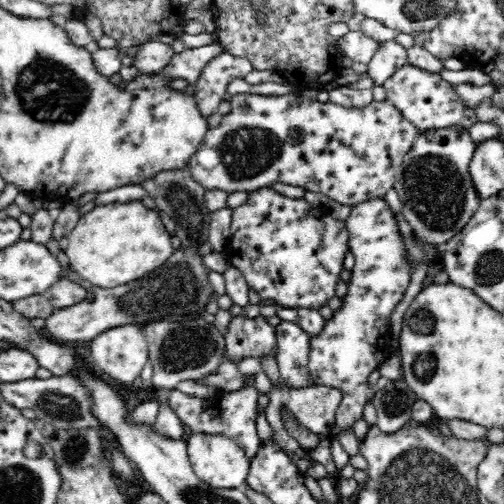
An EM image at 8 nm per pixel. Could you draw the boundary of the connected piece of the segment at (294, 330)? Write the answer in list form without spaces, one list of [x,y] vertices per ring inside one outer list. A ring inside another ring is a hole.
[[[286,320],[275,326],[275,335],[275,359],[284,383],[296,389],[314,385],[307,371],[311,336],[294,322]]]

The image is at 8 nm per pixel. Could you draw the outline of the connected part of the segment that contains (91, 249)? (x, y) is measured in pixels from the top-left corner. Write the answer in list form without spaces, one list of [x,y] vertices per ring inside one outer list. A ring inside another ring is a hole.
[[[134,200],[125,204],[95,206],[92,212],[81,216],[67,237],[65,253],[71,267],[82,279],[99,288],[114,288],[142,278],[166,260],[170,261],[168,256],[174,255],[175,249],[159,212],[148,210],[140,202]]]

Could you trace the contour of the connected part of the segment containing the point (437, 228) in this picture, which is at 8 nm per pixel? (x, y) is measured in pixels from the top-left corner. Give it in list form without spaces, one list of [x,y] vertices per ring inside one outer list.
[[[456,125],[455,127],[432,129],[419,133],[407,155],[404,156],[393,187],[402,202],[401,212],[405,220],[422,241],[428,241],[434,246],[447,244],[463,230],[472,216],[475,216],[483,201],[480,199],[469,173],[469,162],[476,147],[468,129]]]

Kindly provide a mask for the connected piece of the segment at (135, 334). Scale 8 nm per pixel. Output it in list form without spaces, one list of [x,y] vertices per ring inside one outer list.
[[[125,324],[107,331],[102,331],[96,339],[90,341],[90,352],[94,359],[94,370],[104,379],[135,384],[144,364],[149,360],[149,349],[142,329],[134,324]]]

